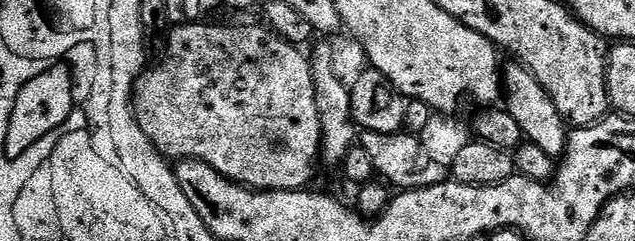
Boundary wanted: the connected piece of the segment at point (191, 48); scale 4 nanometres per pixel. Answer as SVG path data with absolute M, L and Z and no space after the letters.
M206 20L188 23L185 26L174 26L165 39L166 55L162 62L154 67L143 69L141 76L134 83L134 119L140 124L144 136L158 149L159 154L167 160L191 158L211 166L228 180L248 186L252 190L304 190L311 184L314 165L319 165L320 151L323 144L320 115L316 110L315 93L313 92L310 58L301 54L294 42L285 42L273 30L265 25L259 26L209 26Z

